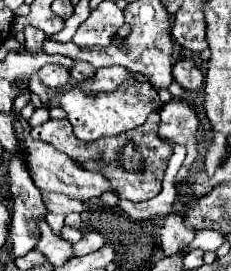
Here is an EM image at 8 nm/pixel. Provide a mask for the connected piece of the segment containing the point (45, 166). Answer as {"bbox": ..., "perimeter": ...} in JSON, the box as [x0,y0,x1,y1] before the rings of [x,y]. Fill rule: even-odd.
{"bbox":[19,116,115,200],"perimeter":[[[19,116],[19,120],[23,122],[23,126],[27,126],[27,138],[25,138],[25,146],[29,150],[29,166],[31,166],[31,174],[35,174],[35,186],[39,186],[39,190],[43,192],[57,192],[57,194],[67,194],[69,198],[75,200],[91,200],[101,196],[103,192],[115,192],[115,188],[111,186],[111,182],[99,174],[99,172],[91,172],[85,170],[81,164],[73,162],[67,154],[63,152],[55,152],[53,146],[47,146],[47,142],[33,142],[33,138],[29,136],[31,126],[27,124],[27,120],[23,120]]]}

